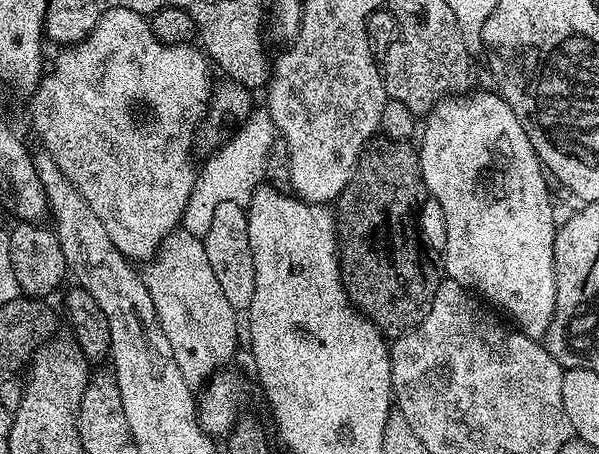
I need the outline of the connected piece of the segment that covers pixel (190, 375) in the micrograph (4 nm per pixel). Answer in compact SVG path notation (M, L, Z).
M175 230L166 236L145 268L141 277L148 294L152 294L152 306L164 334L168 334L168 342L172 342L180 374L184 374L184 382L188 382L191 388L201 389L215 372L229 365L226 363L233 358L238 348L238 320L234 317L237 316L236 309L228 306L228 298L224 298L220 285L216 283L216 274L212 274L212 266L208 263L205 243L186 231Z

